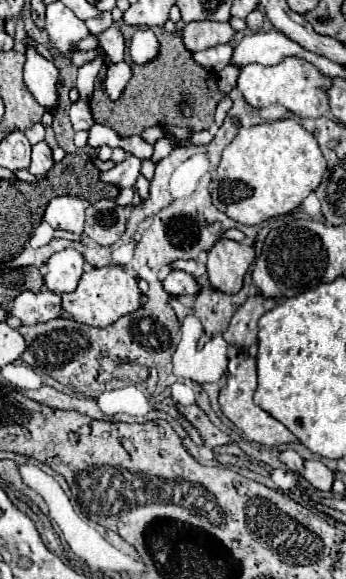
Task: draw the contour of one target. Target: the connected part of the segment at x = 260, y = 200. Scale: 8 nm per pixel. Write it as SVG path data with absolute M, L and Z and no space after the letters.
M280 119L242 127L222 153L212 203L238 223L258 225L270 217L292 213L320 185L324 171L326 161L318 141L298 121Z

